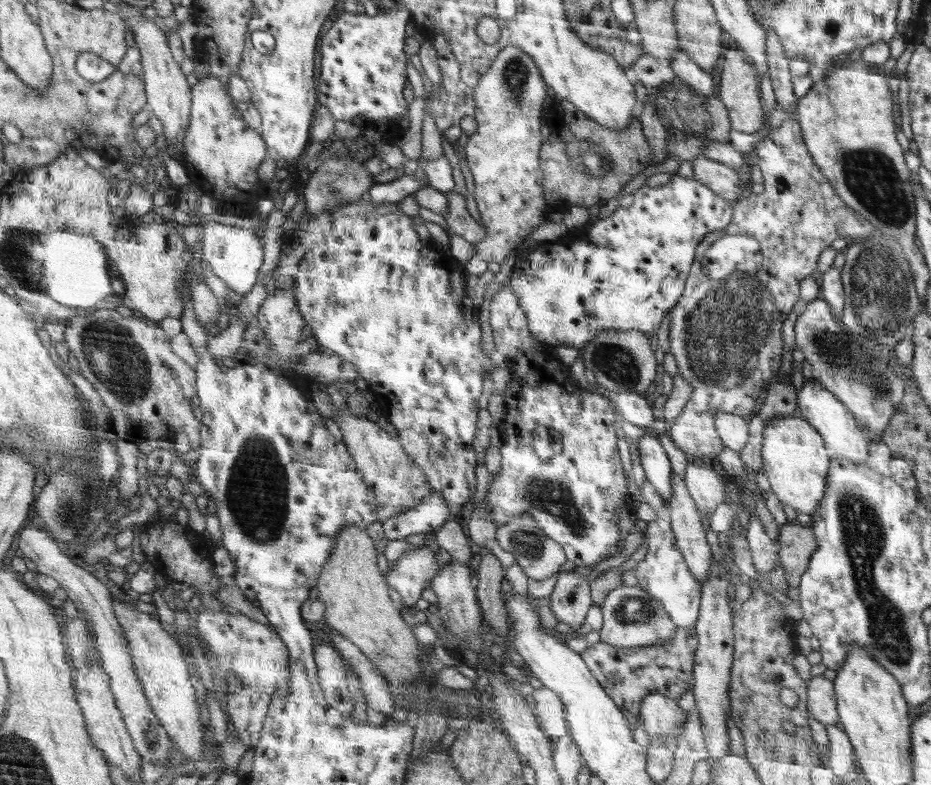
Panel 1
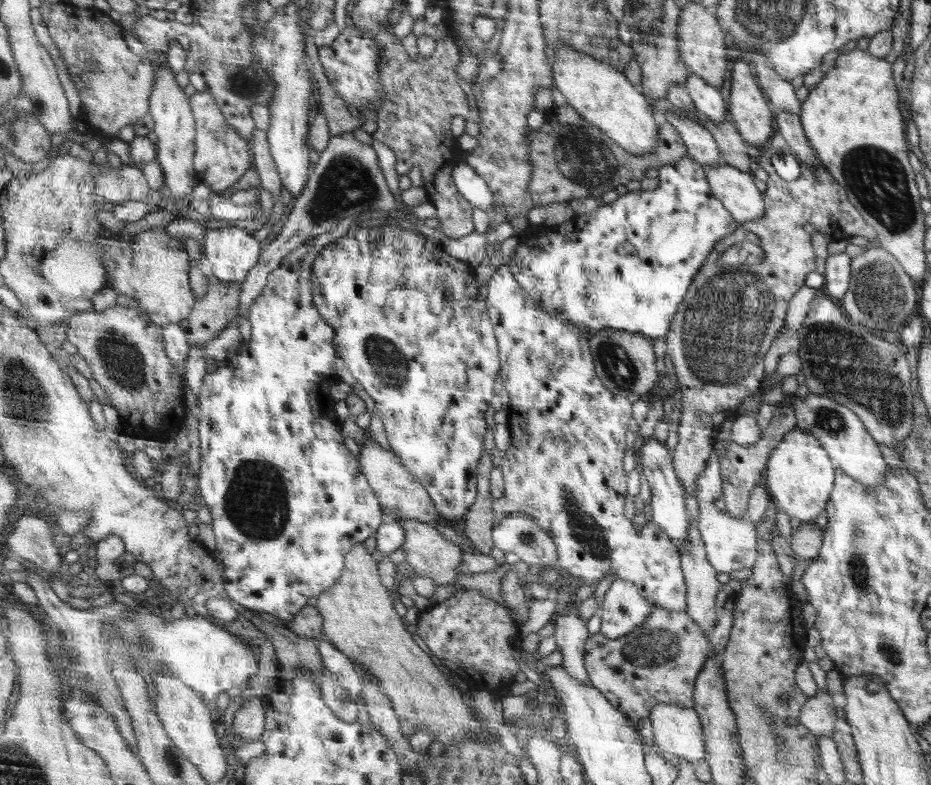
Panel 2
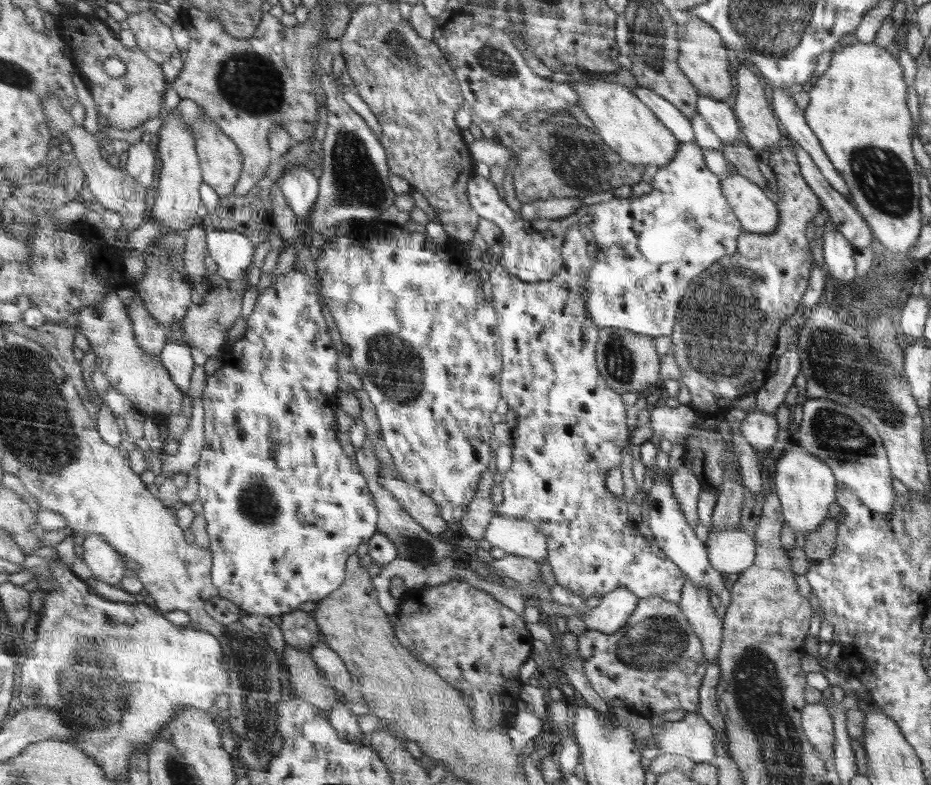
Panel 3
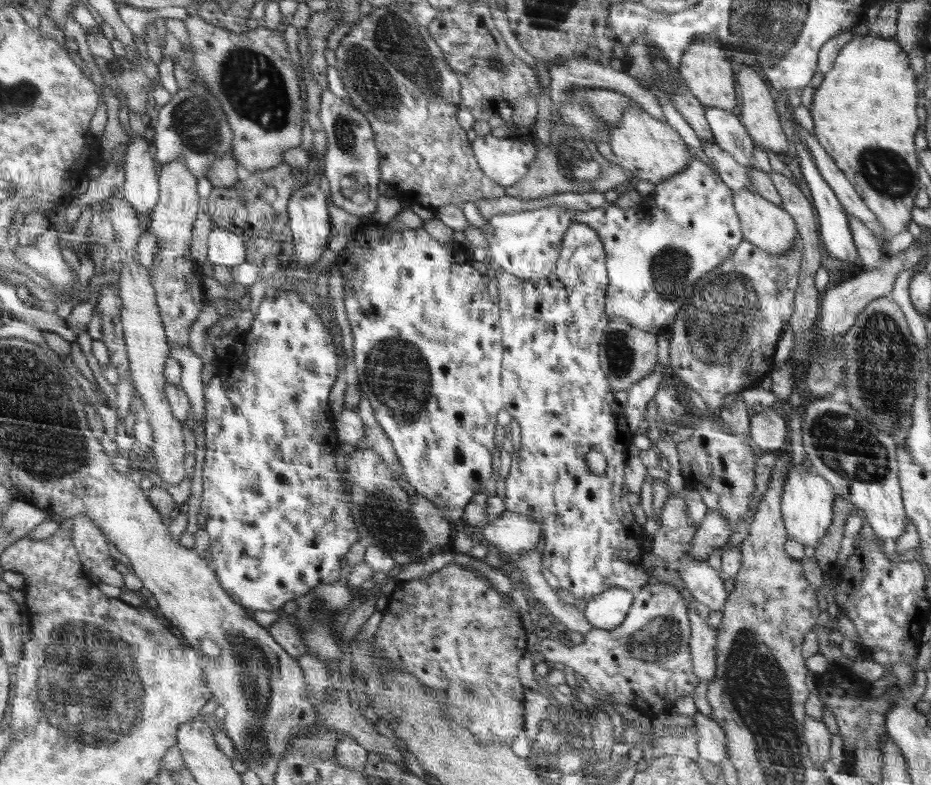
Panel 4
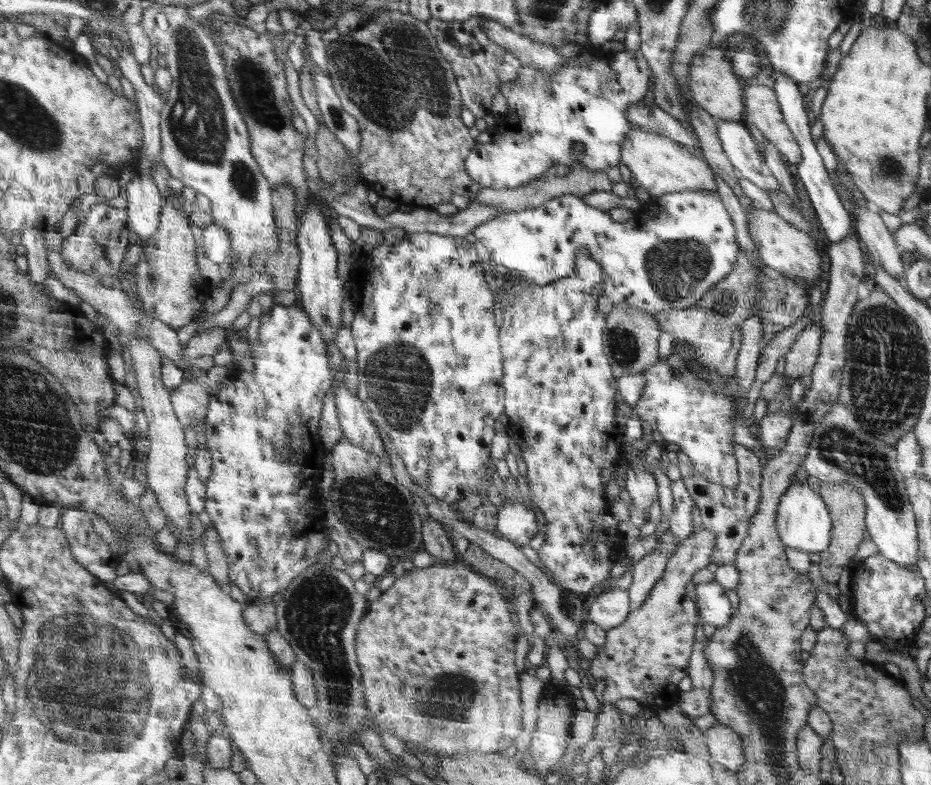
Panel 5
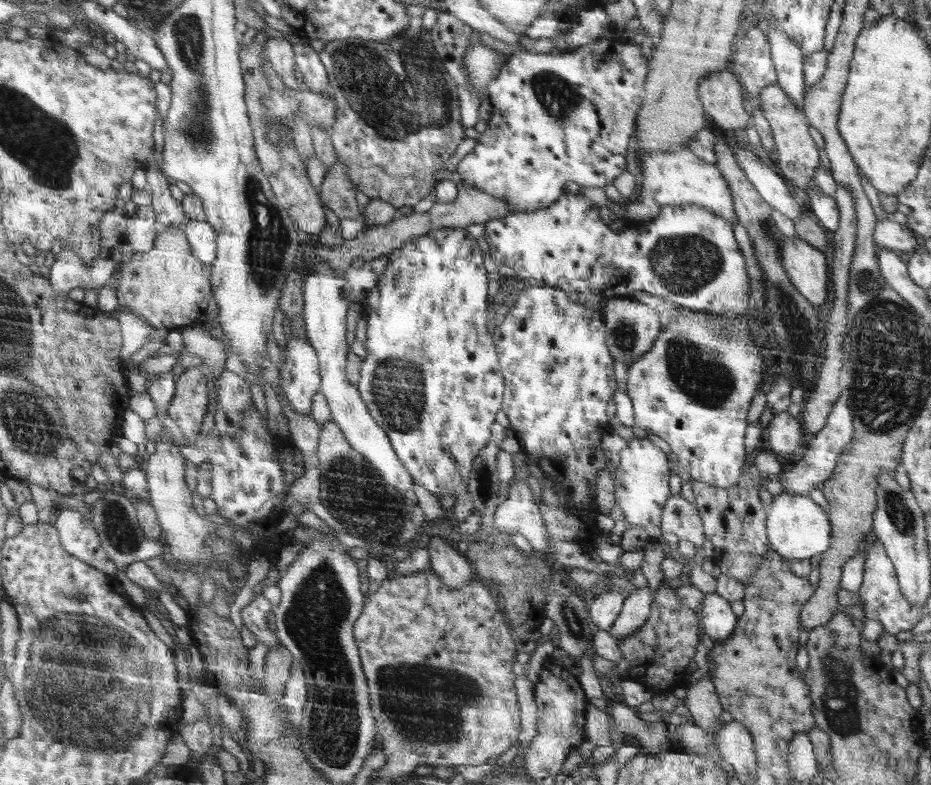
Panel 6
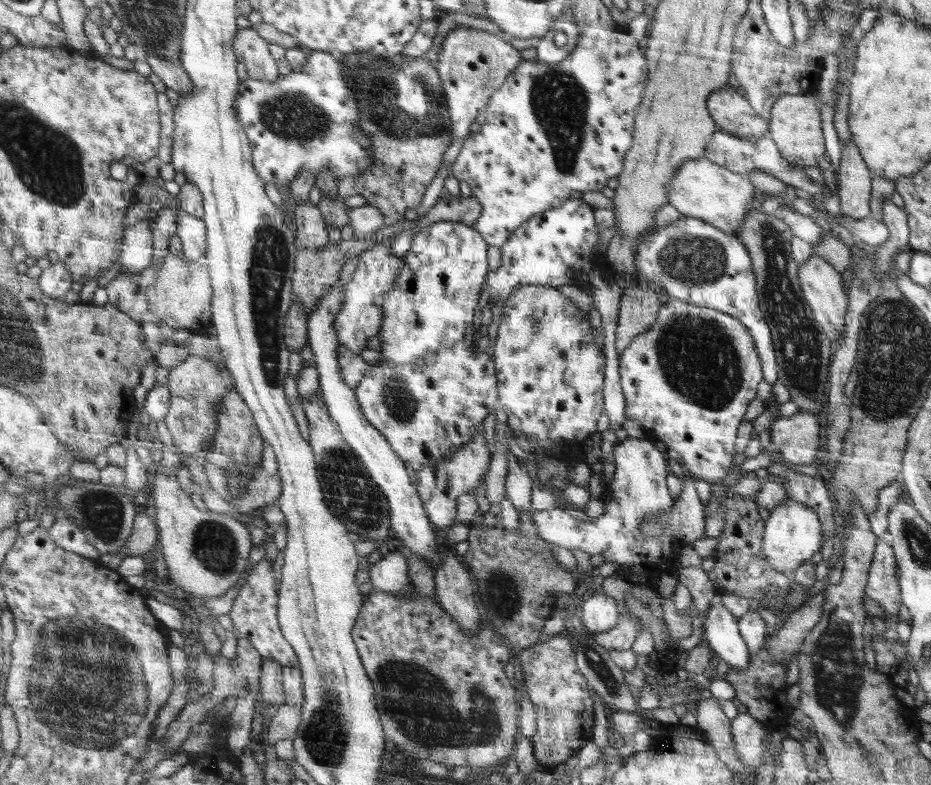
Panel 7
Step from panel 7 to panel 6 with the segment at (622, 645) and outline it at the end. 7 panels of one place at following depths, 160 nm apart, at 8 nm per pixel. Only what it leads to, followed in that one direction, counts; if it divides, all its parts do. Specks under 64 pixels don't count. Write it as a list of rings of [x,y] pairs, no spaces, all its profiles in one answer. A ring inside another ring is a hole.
[[[649,585],[637,588],[631,594],[627,594],[624,610],[618,615],[616,622],[608,632],[617,640],[636,634],[646,624],[652,604]]]

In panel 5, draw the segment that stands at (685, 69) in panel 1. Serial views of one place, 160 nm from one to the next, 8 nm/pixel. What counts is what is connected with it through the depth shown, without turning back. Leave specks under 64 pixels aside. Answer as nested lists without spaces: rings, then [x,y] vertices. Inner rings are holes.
[[[718,120],[717,133],[738,174],[766,192],[781,190],[745,123]]]

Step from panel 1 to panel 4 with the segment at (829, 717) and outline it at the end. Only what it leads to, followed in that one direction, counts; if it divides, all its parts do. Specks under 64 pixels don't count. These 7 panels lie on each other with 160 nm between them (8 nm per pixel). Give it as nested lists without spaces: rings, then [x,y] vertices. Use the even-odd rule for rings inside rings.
[[[806,716],[804,735],[809,757],[812,758],[813,764],[818,764],[818,768],[822,768],[824,762],[831,760],[830,731],[822,720]]]

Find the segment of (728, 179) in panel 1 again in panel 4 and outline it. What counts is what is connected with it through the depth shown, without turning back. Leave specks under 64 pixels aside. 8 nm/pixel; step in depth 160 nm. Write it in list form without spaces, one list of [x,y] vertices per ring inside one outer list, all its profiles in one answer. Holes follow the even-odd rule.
[[[754,191],[733,193],[733,200],[736,211],[740,215],[744,238],[748,242],[775,255],[785,255],[788,251],[793,250],[798,232],[796,219],[791,213]]]

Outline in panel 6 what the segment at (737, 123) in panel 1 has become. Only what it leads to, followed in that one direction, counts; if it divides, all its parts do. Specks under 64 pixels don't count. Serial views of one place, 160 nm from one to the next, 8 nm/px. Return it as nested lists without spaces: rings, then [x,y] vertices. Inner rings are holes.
[[[777,84],[762,90],[760,103],[776,141],[774,156],[776,170],[780,176],[791,180],[796,186],[806,186],[812,176],[812,170],[818,170],[818,148],[808,132],[808,117],[805,116],[803,108],[796,101],[792,101],[788,93]],[[790,162],[794,164],[792,170],[790,170]]]

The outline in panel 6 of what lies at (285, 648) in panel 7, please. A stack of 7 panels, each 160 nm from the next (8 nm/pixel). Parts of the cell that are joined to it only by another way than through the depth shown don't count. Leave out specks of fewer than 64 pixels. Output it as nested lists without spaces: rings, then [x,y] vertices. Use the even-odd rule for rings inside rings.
[[[254,593],[253,598],[241,610],[244,627],[248,627],[248,630],[251,630],[252,634],[257,636],[257,642],[264,643],[267,648],[280,647],[281,643],[276,638],[276,635],[268,629],[268,623],[266,622],[271,611],[274,612],[274,608],[276,607],[262,594],[258,595]]]

